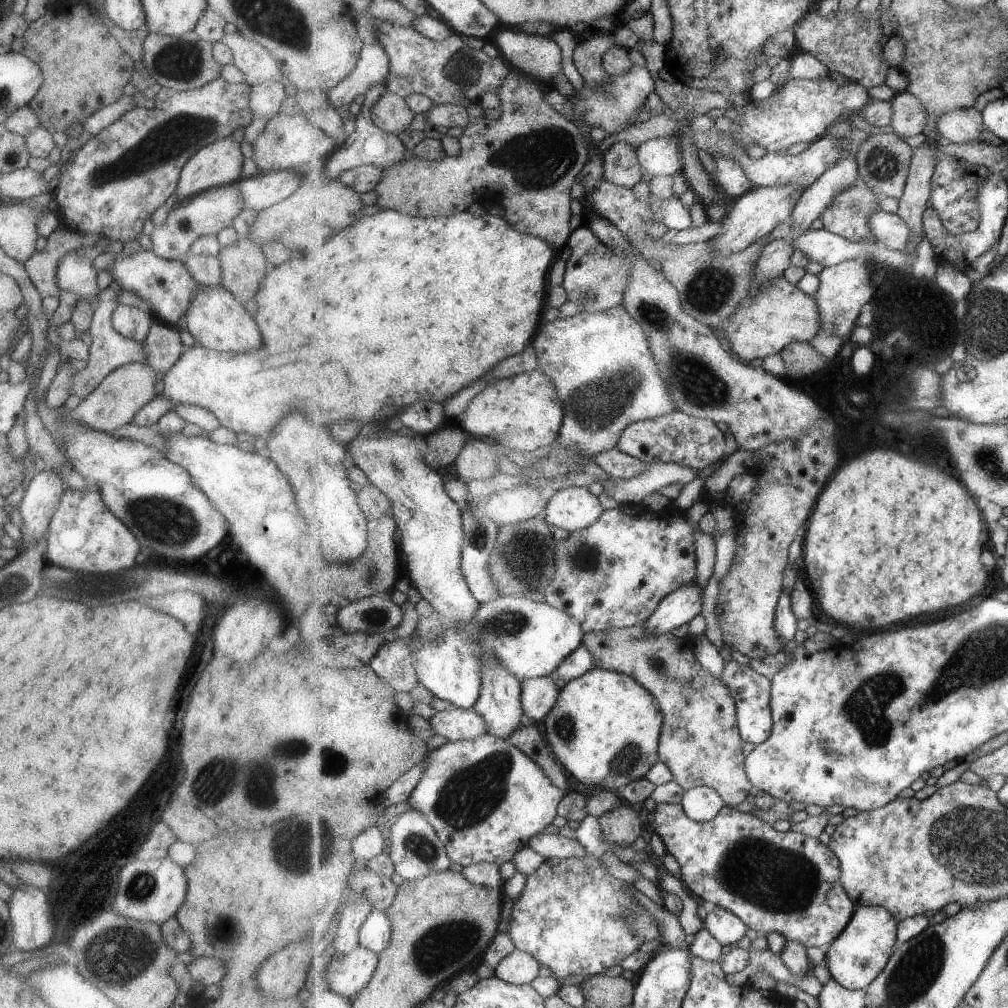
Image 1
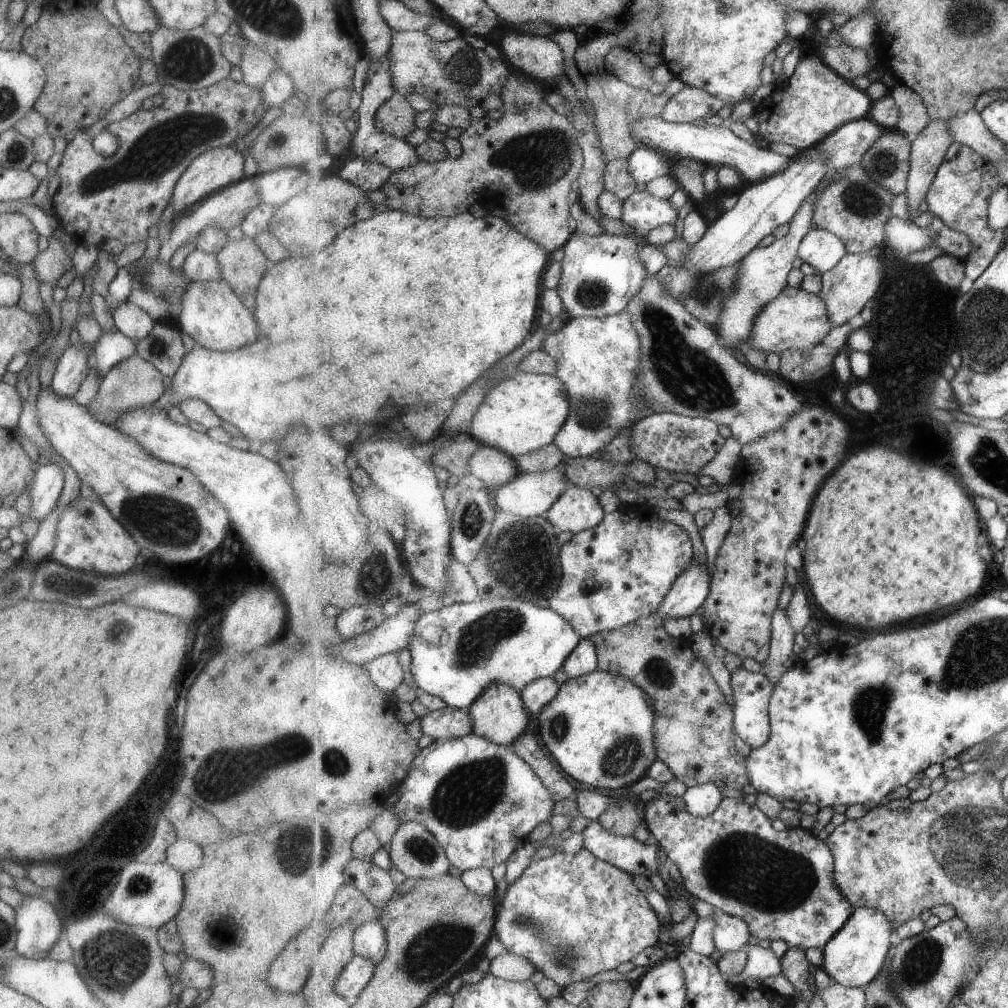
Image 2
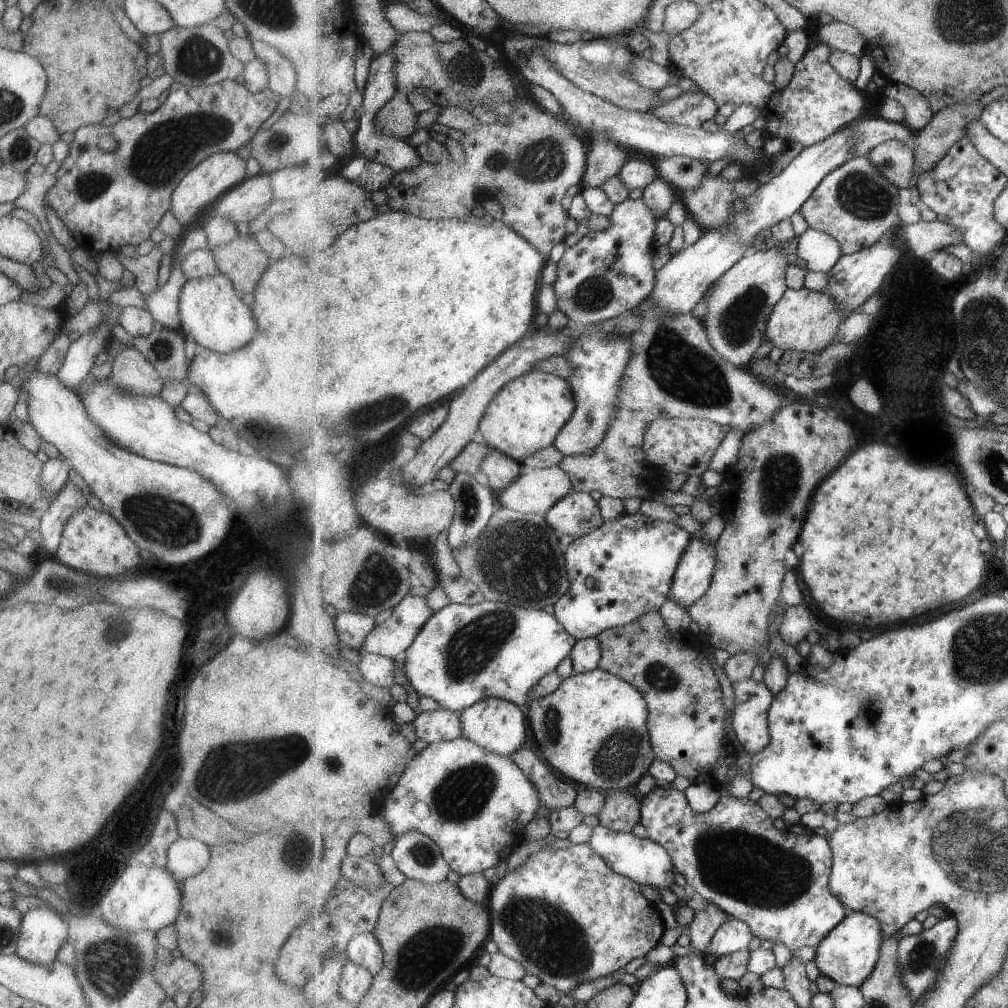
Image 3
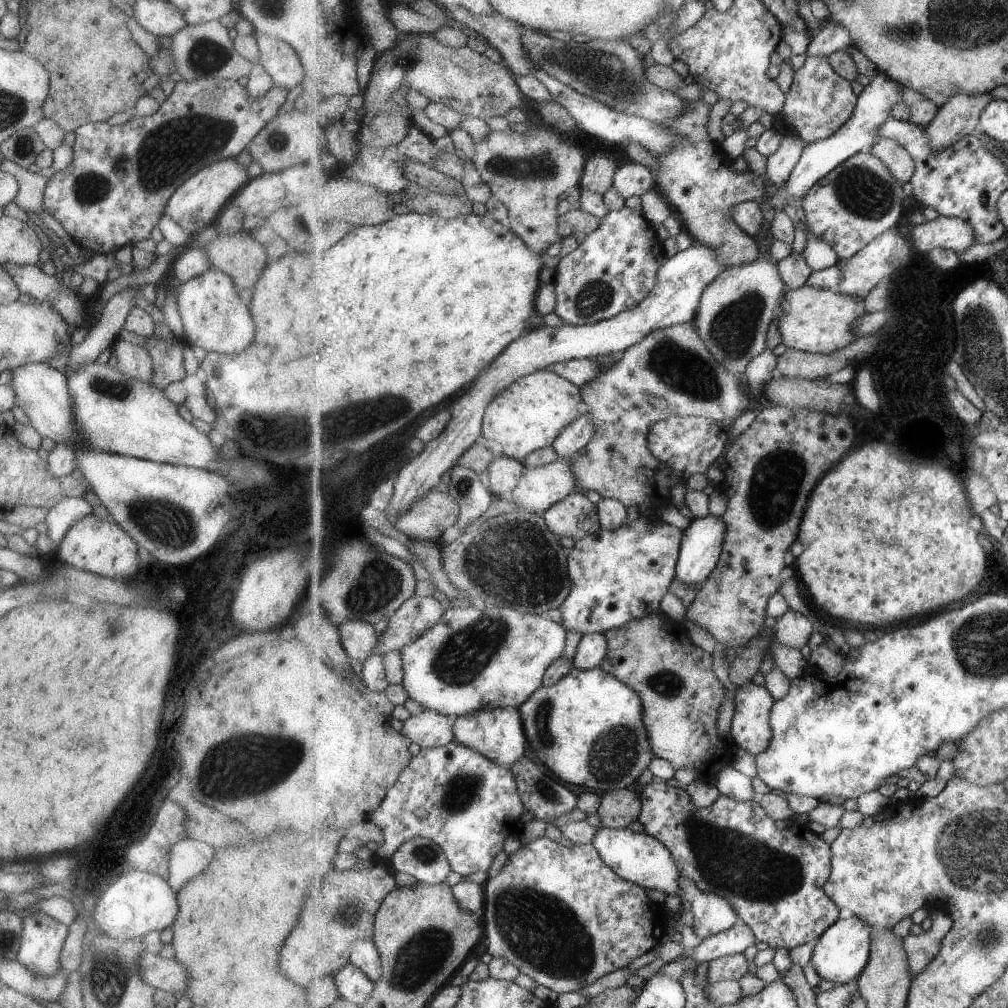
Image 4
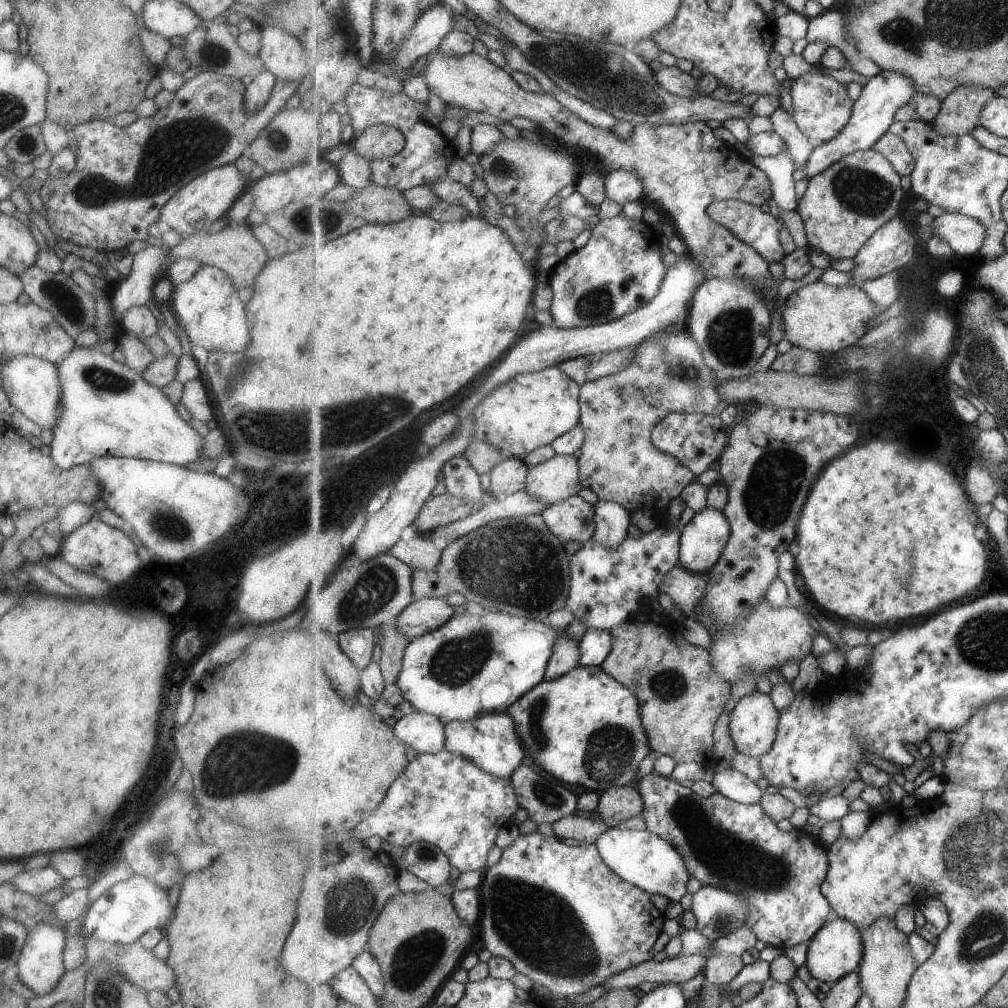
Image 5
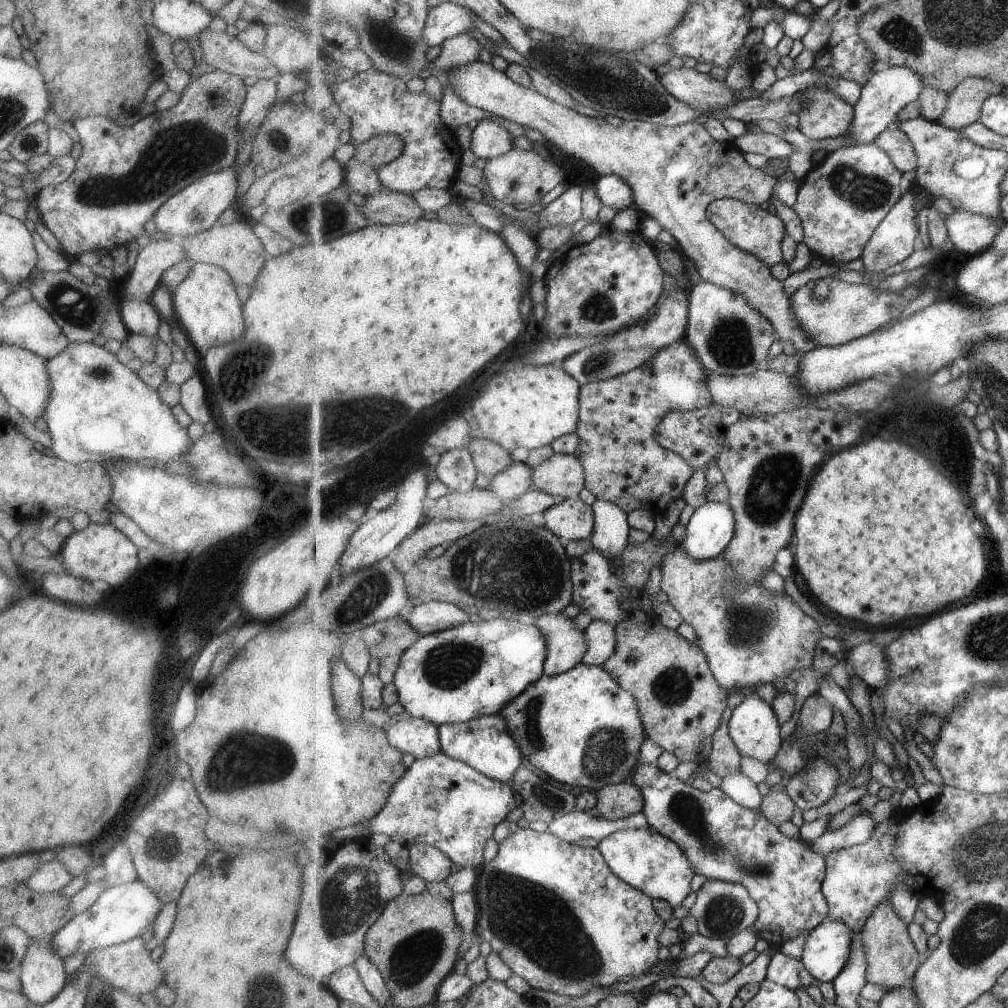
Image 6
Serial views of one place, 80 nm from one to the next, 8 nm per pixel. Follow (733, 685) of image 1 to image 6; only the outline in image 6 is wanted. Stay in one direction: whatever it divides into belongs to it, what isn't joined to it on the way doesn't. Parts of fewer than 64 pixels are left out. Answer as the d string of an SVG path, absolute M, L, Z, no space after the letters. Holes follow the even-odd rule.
M757 692L749 694L734 708L729 725L731 736L743 757L751 757L769 764L782 749L786 729L781 726L774 707L762 699Z

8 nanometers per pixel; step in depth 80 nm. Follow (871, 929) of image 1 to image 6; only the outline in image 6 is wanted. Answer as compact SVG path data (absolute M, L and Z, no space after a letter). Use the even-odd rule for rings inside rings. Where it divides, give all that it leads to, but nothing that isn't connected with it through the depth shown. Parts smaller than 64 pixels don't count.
M825 920L806 937L801 960L817 981L837 978L848 963L854 930L844 922Z

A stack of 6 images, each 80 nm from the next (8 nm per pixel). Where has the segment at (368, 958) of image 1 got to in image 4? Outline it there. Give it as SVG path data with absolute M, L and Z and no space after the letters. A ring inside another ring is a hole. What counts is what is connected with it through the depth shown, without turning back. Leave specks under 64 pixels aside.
M353 963L344 966L334 976L341 998L358 1004L366 1004L374 994L376 984Z

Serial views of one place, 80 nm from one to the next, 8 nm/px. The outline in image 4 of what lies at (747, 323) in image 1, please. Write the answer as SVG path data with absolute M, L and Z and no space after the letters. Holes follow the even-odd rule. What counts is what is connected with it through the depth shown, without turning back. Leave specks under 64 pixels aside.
M802 286L785 292L777 312L777 327L783 343L788 348L801 349L814 354L831 355L836 350L848 347L858 338L854 323L861 318L857 314L859 298L839 290Z

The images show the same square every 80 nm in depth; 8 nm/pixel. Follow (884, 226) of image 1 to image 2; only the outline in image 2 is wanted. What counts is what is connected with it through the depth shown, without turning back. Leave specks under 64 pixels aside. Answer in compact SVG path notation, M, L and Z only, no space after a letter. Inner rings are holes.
M893 216L886 223L886 240L883 246L894 250L899 256L905 256L934 246L932 230L929 226L921 228L914 221Z

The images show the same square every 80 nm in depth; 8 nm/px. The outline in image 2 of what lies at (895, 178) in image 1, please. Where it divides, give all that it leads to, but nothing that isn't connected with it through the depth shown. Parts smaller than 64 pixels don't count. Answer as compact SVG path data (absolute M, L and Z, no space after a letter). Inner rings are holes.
M899 131L885 133L860 162L881 186L896 195L906 192L912 163L912 141Z

